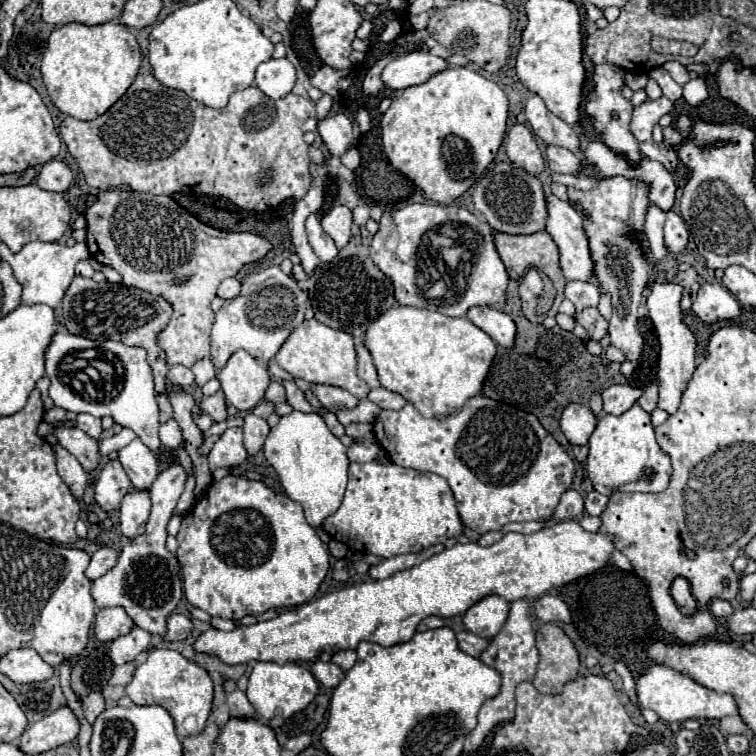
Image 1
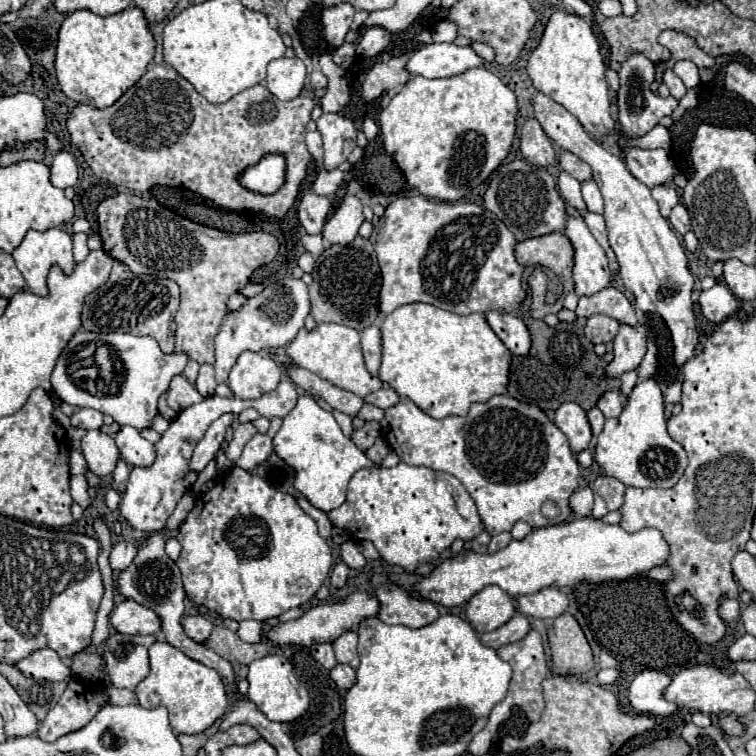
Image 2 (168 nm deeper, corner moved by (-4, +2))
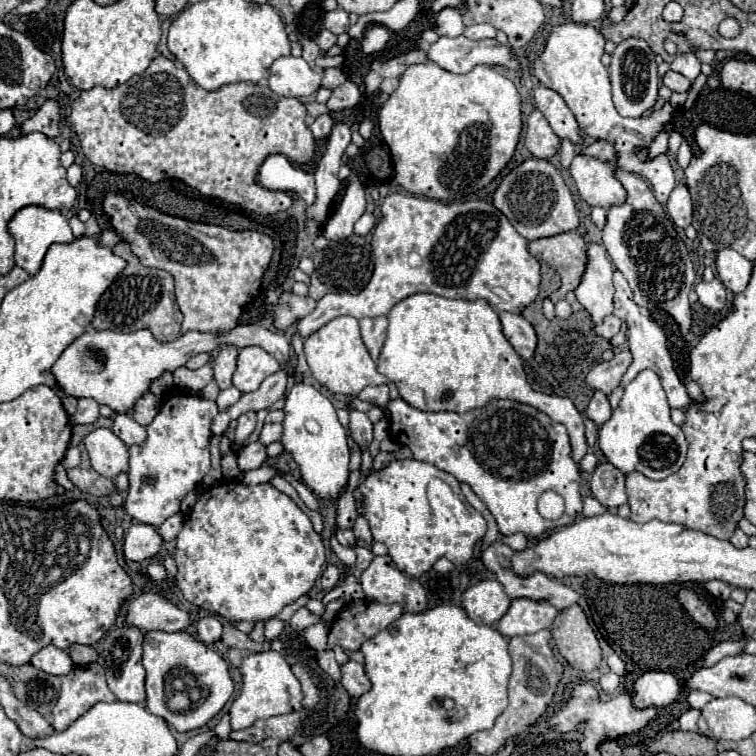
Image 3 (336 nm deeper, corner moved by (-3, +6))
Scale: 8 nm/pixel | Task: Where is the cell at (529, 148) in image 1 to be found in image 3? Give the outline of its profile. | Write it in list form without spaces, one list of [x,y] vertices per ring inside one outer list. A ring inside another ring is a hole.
[[[533,110],[527,118],[527,130],[525,130],[525,148],[535,158],[553,158],[559,152],[561,140],[551,130],[549,122],[539,110]]]

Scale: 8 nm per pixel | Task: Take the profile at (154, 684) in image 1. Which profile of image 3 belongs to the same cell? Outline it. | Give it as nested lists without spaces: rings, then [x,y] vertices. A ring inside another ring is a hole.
[[[151,630],[143,640],[143,666],[147,670],[147,710],[167,720],[179,732],[189,732],[205,726],[233,694],[233,680],[227,662],[187,632],[157,632]]]

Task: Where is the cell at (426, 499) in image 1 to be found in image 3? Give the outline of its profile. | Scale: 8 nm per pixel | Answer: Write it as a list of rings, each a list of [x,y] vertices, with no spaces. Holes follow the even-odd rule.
[[[393,460],[387,468],[369,474],[359,490],[363,500],[357,502],[357,514],[367,518],[373,540],[383,542],[395,566],[409,576],[421,576],[441,556],[463,566],[471,558],[475,542],[485,536],[487,522],[473,506],[467,506],[459,482],[433,464]]]

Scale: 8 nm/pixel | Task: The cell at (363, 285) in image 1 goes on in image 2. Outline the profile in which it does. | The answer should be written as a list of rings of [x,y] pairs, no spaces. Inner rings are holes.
[[[356,236],[350,244],[334,244],[326,248],[312,270],[312,286],[310,286],[310,302],[312,316],[316,322],[336,322],[344,326],[352,326],[356,330],[374,324],[378,316],[378,292],[382,284],[380,266],[376,262],[374,244],[362,236]]]

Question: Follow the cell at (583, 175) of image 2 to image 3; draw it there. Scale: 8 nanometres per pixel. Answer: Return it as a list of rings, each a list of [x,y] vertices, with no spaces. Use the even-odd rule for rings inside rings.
[[[577,154],[569,168],[581,198],[591,206],[621,204],[625,200],[625,190],[613,176],[613,166],[593,156]]]

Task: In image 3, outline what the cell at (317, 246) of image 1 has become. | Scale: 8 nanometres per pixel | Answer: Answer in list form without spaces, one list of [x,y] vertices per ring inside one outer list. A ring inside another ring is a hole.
[[[273,154],[261,164],[261,172],[257,176],[257,182],[263,188],[281,188],[281,190],[291,190],[299,198],[305,200],[307,206],[315,204],[315,180],[313,174],[303,172],[295,164],[291,164],[285,156]]]

